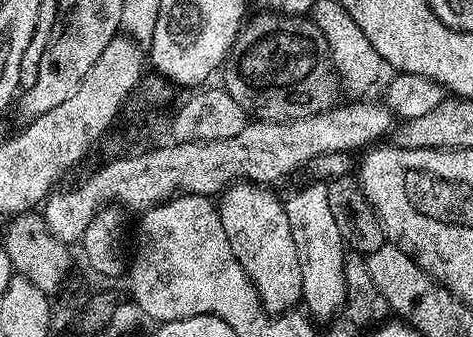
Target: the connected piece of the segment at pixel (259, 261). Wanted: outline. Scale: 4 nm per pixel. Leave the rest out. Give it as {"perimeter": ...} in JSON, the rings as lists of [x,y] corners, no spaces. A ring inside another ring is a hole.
{"perimeter":[[[238,181],[230,183],[219,195],[219,210],[223,229],[227,233],[227,241],[231,241],[231,249],[243,265],[249,279],[255,285],[257,296],[265,310],[270,313],[280,313],[296,308],[302,302],[303,273],[299,269],[299,253],[295,253],[295,237],[291,237],[291,225],[287,221],[287,213],[282,196],[277,196],[268,186]]]}

